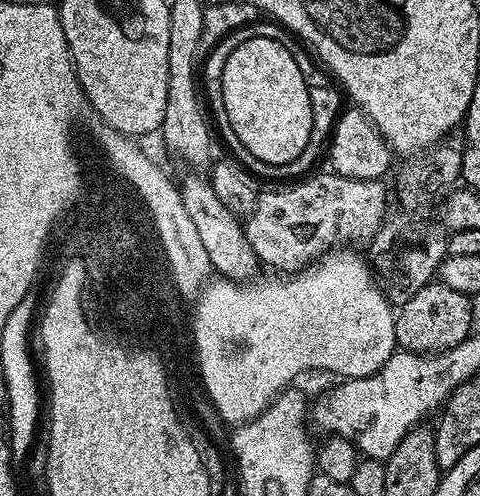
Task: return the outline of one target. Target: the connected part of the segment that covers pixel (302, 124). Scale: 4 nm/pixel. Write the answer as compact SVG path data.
M268 37L251 38L247 44L235 53L227 57L227 65L223 65L223 77L221 78L220 110L223 109L223 118L231 121L231 129L243 146L254 157L264 163L270 163L273 167L282 167L303 149L307 149L307 141L311 137L311 104L308 96L309 87L304 83L302 73L295 65L291 54L277 41L271 41Z

